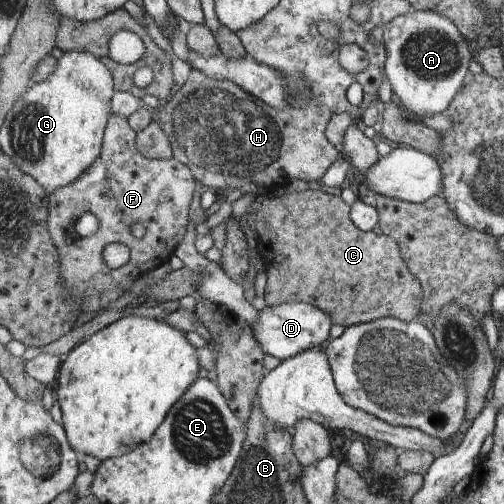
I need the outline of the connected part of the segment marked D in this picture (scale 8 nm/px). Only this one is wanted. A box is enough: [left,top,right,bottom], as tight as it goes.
[251,301,334,361]

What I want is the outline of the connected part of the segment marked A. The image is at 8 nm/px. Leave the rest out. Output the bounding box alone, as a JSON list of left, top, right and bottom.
[382,10,471,120]

